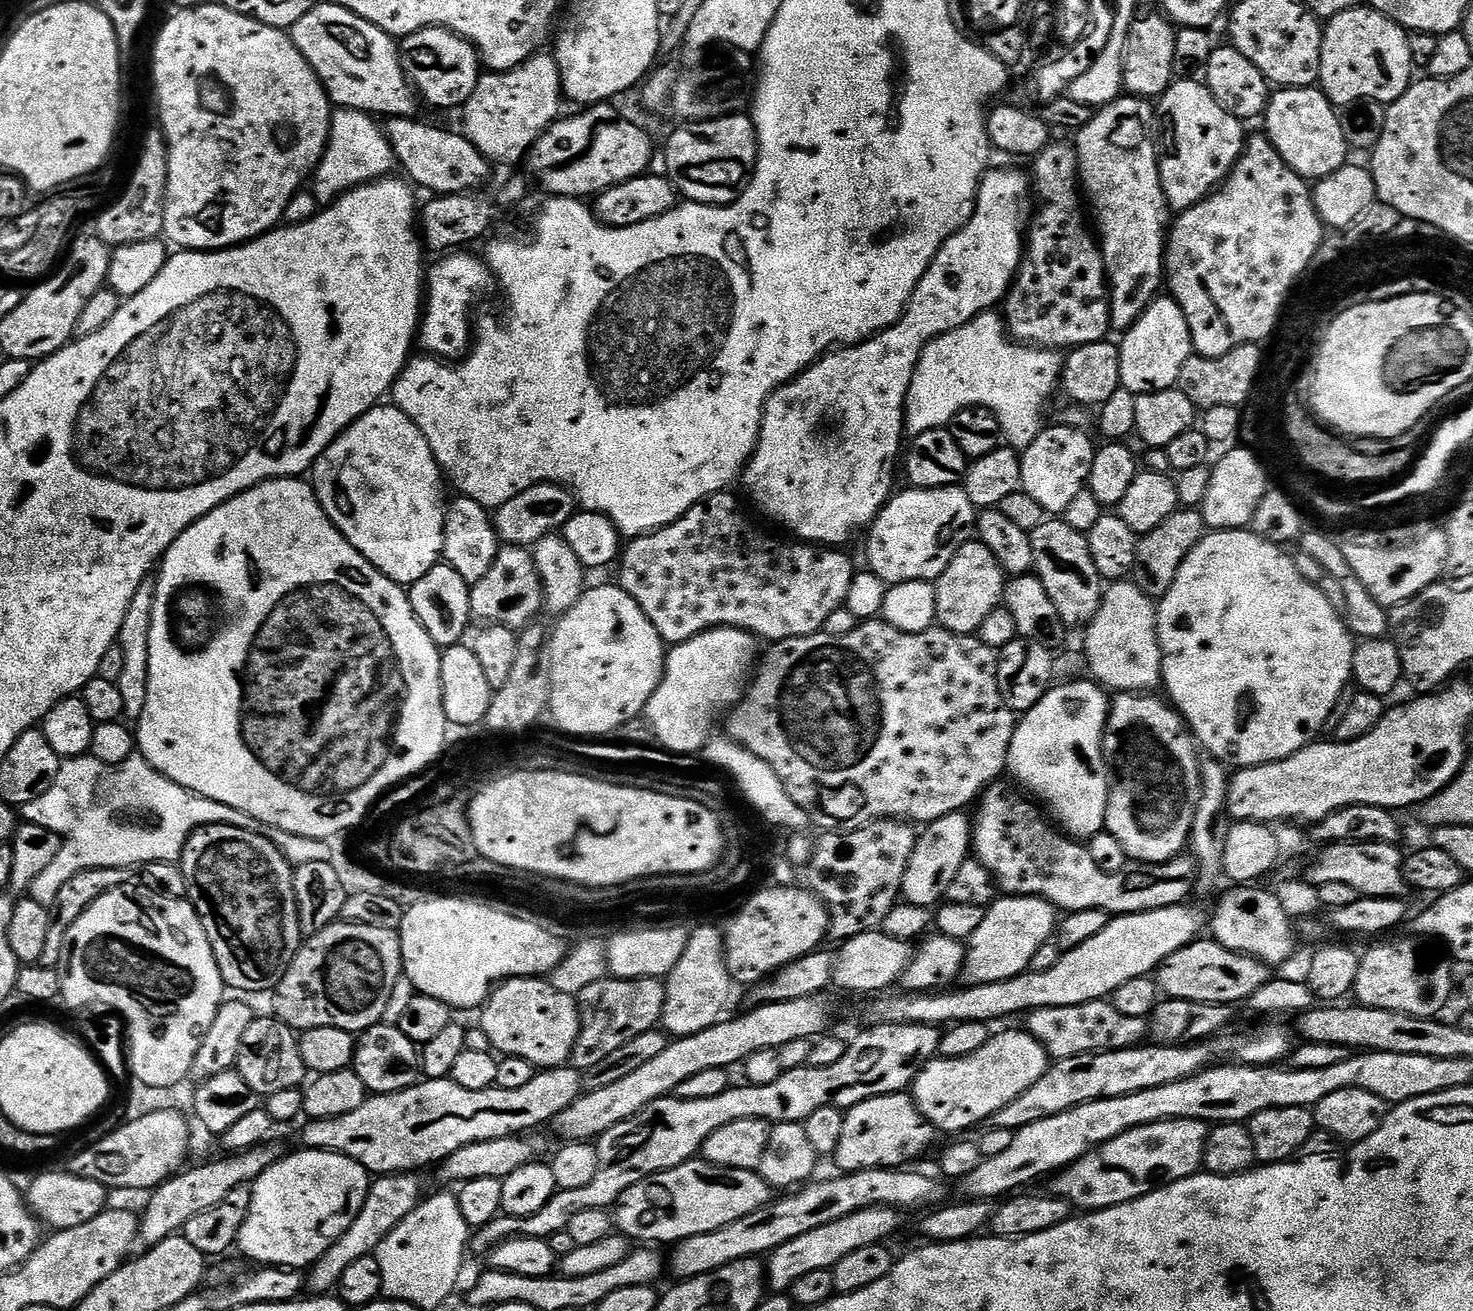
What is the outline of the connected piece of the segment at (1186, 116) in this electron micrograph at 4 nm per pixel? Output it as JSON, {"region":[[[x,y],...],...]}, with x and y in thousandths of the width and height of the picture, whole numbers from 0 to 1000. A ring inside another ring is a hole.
{"region":[[[796,60],[783,82],[786,89],[788,138],[794,159],[798,163],[819,153],[831,140],[846,109],[845,95],[830,84],[819,64],[812,61]]]}

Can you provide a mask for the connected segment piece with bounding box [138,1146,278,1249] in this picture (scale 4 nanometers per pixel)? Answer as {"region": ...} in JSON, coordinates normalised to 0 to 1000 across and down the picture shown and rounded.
{"region":[[[177,874],[170,876],[166,879],[155,880],[151,883],[153,885],[144,885],[142,888],[136,888],[134,891],[130,889],[116,897],[105,907],[103,907],[100,919],[98,924],[94,925],[95,941],[94,948],[98,953],[102,953],[107,947],[113,944],[124,941],[126,932],[132,929],[132,926],[137,926],[143,923],[143,920],[148,920],[156,908],[162,908],[162,905],[172,904],[174,899],[179,895],[183,889],[187,888],[189,884],[189,879],[185,876],[185,874]]]}

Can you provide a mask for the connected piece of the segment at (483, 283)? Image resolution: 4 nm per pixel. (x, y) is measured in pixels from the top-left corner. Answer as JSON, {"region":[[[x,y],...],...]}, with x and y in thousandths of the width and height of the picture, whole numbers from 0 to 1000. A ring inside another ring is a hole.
{"region":[[[310,191],[306,194],[302,195],[296,202],[291,204],[289,207],[289,228],[285,242],[284,251],[284,262],[290,271],[298,273],[302,276],[312,276],[318,271],[319,268],[319,257],[321,256],[322,250],[318,247],[318,240],[320,238],[322,232],[326,232],[331,225],[335,223],[335,211],[331,201],[323,195],[320,195],[320,191]]]}

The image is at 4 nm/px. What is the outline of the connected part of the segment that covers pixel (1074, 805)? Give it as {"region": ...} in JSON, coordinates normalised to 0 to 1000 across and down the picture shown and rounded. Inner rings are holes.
{"region":[[[741,518],[718,521],[711,526],[705,539],[692,547],[686,566],[686,592],[687,589],[692,600],[699,601],[695,603],[717,622],[716,628],[726,638],[733,642],[750,634],[754,587],[749,580],[749,558],[753,539],[753,529]]]}

